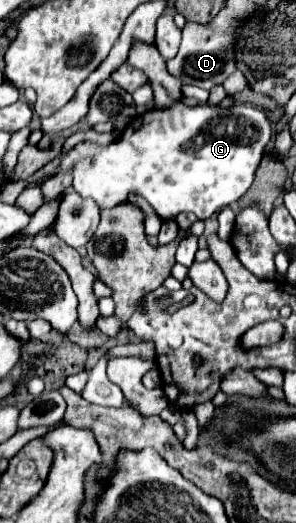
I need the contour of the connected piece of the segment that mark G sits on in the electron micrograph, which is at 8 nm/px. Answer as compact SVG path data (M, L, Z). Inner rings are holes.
M178 103L168 109L146 111L142 113L142 117L138 115L126 127L126 131L106 147L90 141L74 145L58 159L58 163L48 173L38 179L36 185L42 185L46 179L58 173L70 173L72 189L80 197L94 199L100 211L128 203L130 195L138 195L144 197L160 217L172 217L188 211L204 221L220 211L220 207L238 201L248 191L268 141L270 123L262 111L250 105L232 105L222 111L220 107L186 107Z

